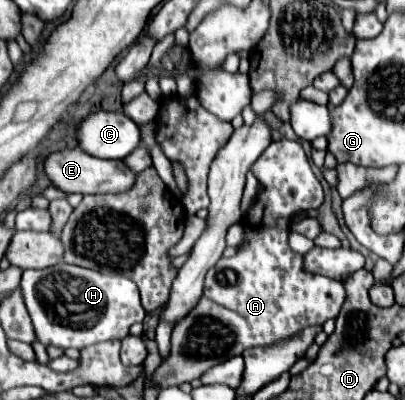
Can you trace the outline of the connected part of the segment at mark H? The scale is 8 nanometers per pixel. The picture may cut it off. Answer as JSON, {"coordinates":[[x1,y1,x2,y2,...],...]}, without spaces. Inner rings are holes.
{"coordinates":[[55,264,43,270,25,270,21,278,21,290,25,298,25,306,33,320,35,336,45,346,59,346,59,348,85,348,97,342,125,338,129,334,131,324,143,322,145,310,139,302,139,292,135,290,135,282,123,278,121,274,99,274,95,270,87,270,81,266,71,264]]}

